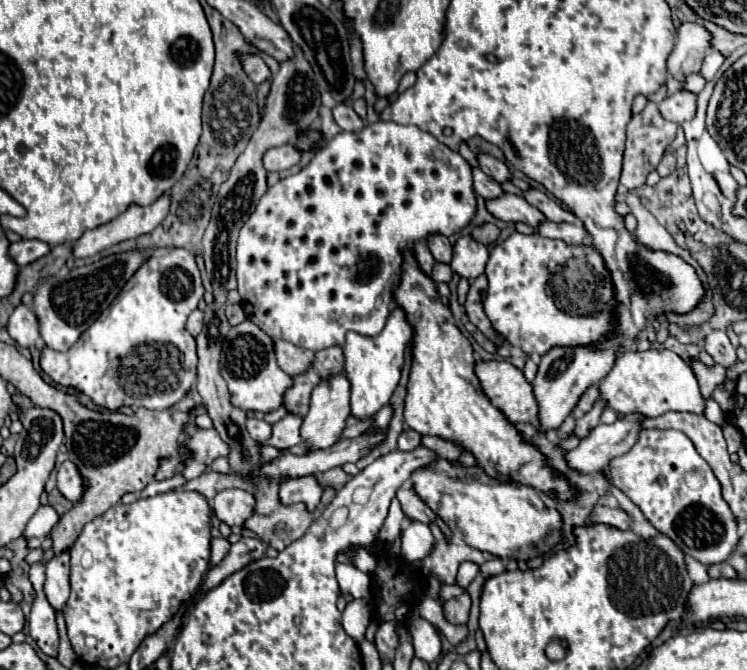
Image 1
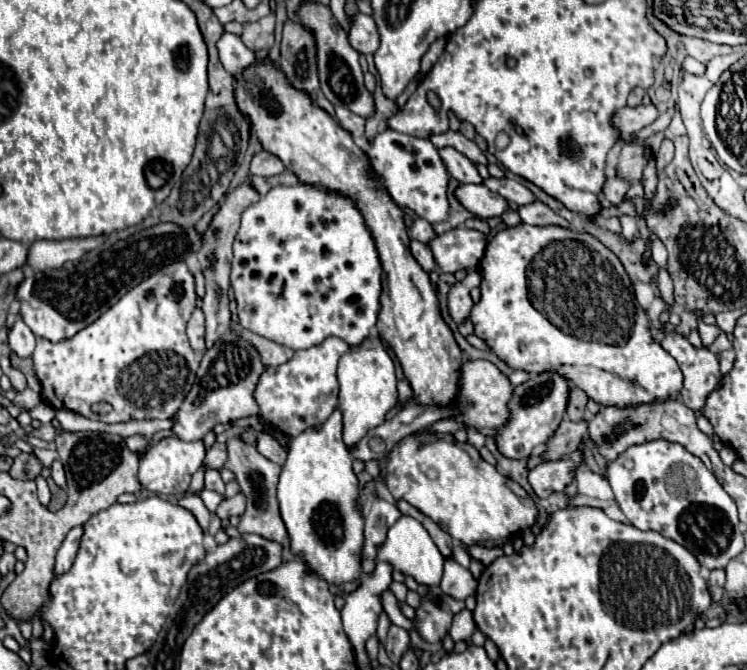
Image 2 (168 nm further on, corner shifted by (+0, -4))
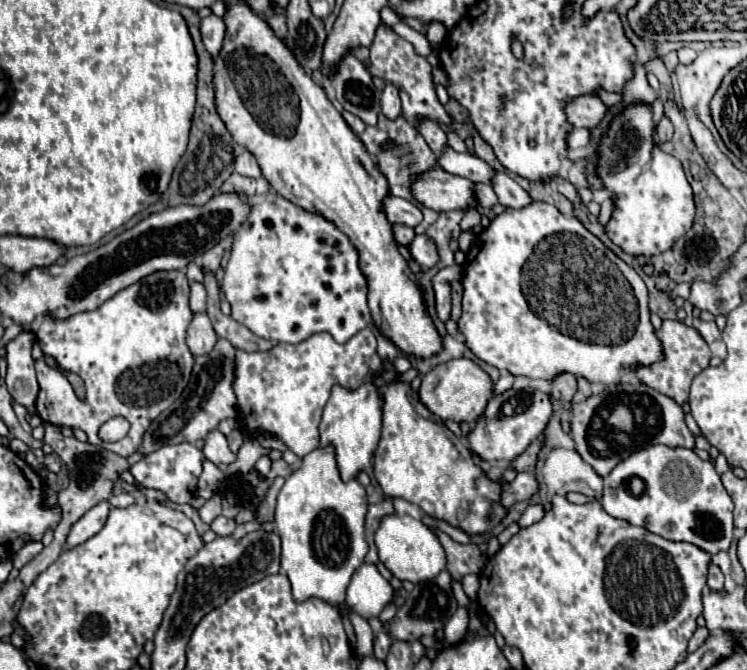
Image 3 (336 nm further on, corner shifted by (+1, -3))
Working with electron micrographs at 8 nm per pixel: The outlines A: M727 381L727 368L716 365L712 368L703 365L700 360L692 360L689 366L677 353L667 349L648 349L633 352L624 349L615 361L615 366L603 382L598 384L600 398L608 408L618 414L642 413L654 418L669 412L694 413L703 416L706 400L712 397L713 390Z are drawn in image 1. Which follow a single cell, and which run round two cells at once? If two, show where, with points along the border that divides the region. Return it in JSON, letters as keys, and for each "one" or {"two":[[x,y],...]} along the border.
{"A":{"two":[[692,366],[691,368],[696,376],[700,393],[705,400]]}}

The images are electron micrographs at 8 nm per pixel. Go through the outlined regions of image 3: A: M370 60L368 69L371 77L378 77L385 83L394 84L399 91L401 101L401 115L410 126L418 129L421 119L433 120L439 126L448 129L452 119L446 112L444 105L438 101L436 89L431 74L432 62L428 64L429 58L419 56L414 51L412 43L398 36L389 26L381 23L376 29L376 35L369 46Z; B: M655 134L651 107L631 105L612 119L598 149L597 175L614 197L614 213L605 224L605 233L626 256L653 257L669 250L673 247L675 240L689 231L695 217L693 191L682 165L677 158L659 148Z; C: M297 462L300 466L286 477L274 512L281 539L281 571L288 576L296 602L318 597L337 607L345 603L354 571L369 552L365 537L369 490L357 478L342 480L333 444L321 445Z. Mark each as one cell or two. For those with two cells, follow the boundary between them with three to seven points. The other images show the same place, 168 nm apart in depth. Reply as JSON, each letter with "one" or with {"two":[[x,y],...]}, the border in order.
{"A":"one","B":"one","C":"one"}

